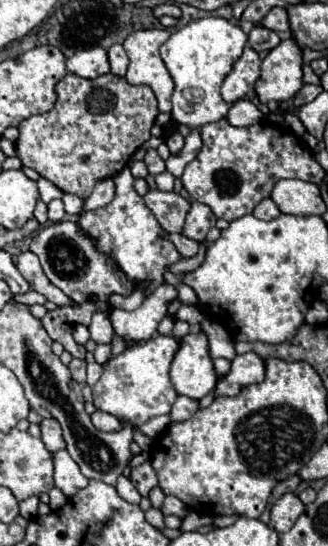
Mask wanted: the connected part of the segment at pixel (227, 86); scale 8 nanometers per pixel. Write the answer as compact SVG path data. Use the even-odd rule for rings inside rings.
M245 46L241 58L233 64L231 72L227 74L221 86L223 100L227 104L241 100L249 90L253 90L259 74L261 74L261 58L251 46Z

